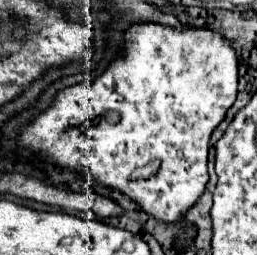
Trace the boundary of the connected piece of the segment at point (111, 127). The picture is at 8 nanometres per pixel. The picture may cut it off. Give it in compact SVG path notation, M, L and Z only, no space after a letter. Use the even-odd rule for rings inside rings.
M135 22L123 32L121 54L107 66L107 70L89 84L75 84L75 86L67 86L61 92L57 92L51 106L45 112L41 112L39 116L35 116L27 126L21 128L21 132L17 136L17 148L27 150L27 152L35 152L43 160L47 160L47 162L51 162L59 168L65 168L69 172L85 172L85 174L93 176L103 186L119 190L121 194L131 198L145 214L153 216L155 220L177 222L185 216L185 212L189 212L189 208L193 208L193 204L205 192L205 184L209 180L209 176L207 176L209 138L211 138L211 132L217 128L217 124L225 118L229 106L235 102L235 96L237 96L237 68L239 68L239 60L237 60L237 54L233 50L233 46L219 32L213 32L209 28L177 30L177 28L171 28L171 26L157 24L157 22ZM111 116L117 116L117 122L111 122Z

